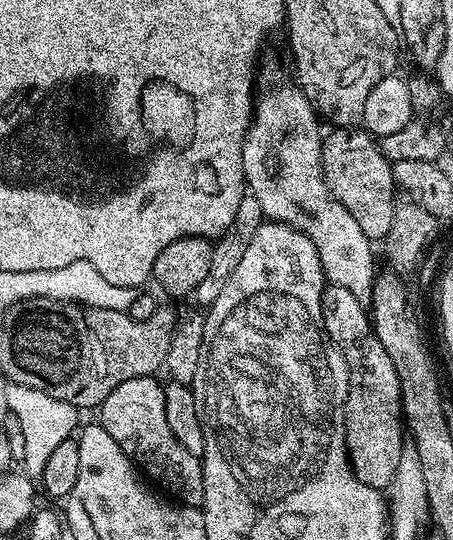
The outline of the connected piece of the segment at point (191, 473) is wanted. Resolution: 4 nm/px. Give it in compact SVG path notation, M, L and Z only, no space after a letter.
M152 375L128 378L128 382L120 382L120 386L116 386L116 390L112 390L112 394L108 394L108 398L104 398L100 406L100 413L102 412L100 423L104 430L108 430L108 434L112 434L112 438L116 438L120 450L124 450L124 454L130 457L141 471L143 468L163 488L161 489L163 493L171 492L174 495L171 497L183 505L198 506L204 498L202 461L199 457L190 454L169 429L165 412L165 387L163 381L160 382L158 379L157 375Z

